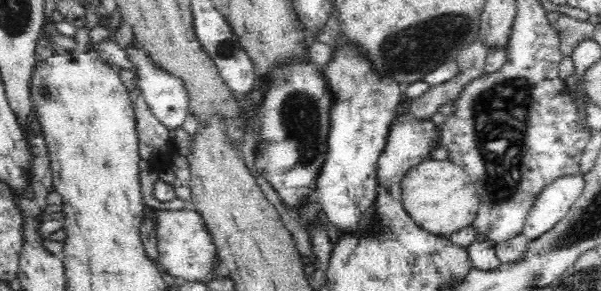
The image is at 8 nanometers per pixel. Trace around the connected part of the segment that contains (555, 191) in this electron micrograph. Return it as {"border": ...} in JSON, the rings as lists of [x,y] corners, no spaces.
{"border":[[[580,173],[557,178],[536,196],[536,201],[526,216],[522,234],[527,241],[533,241],[548,233],[557,224],[573,203],[581,196],[585,180]]]}

